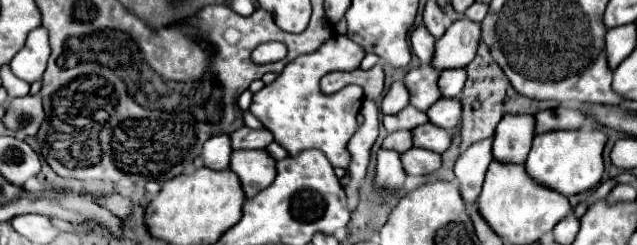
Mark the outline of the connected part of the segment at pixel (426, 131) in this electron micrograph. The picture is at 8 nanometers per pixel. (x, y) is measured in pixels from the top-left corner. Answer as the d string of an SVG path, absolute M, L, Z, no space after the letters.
M424 123L416 127L412 133L414 133L414 147L424 147L436 153L444 153L452 143L450 131L436 127L434 123Z

